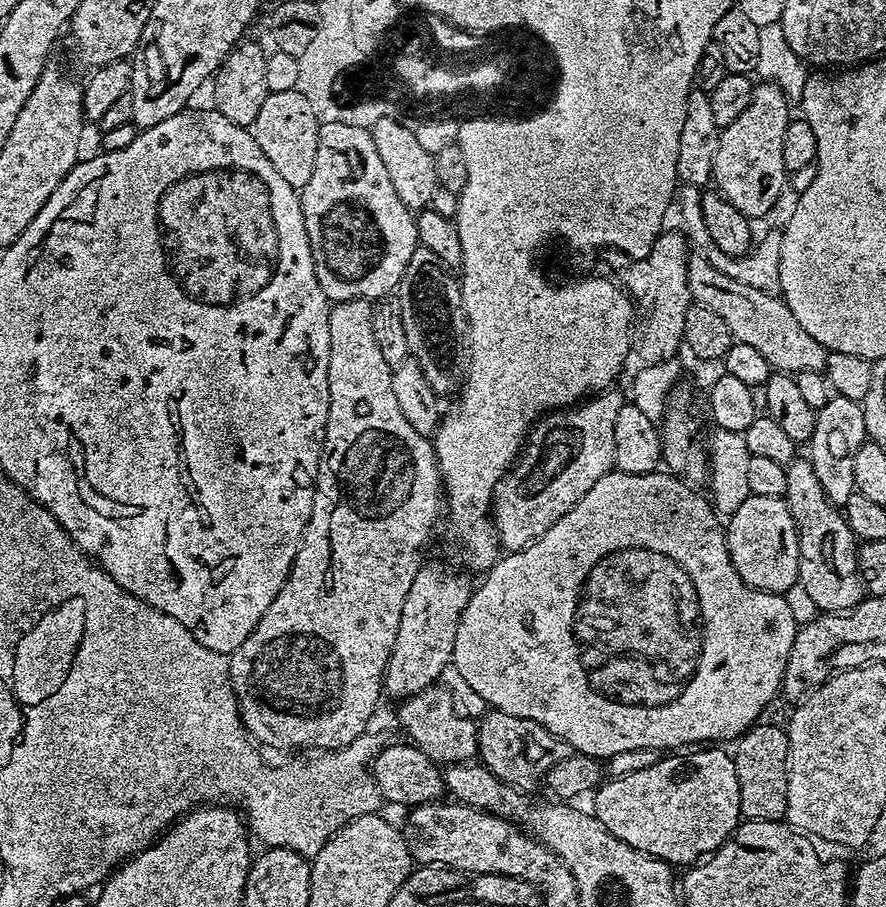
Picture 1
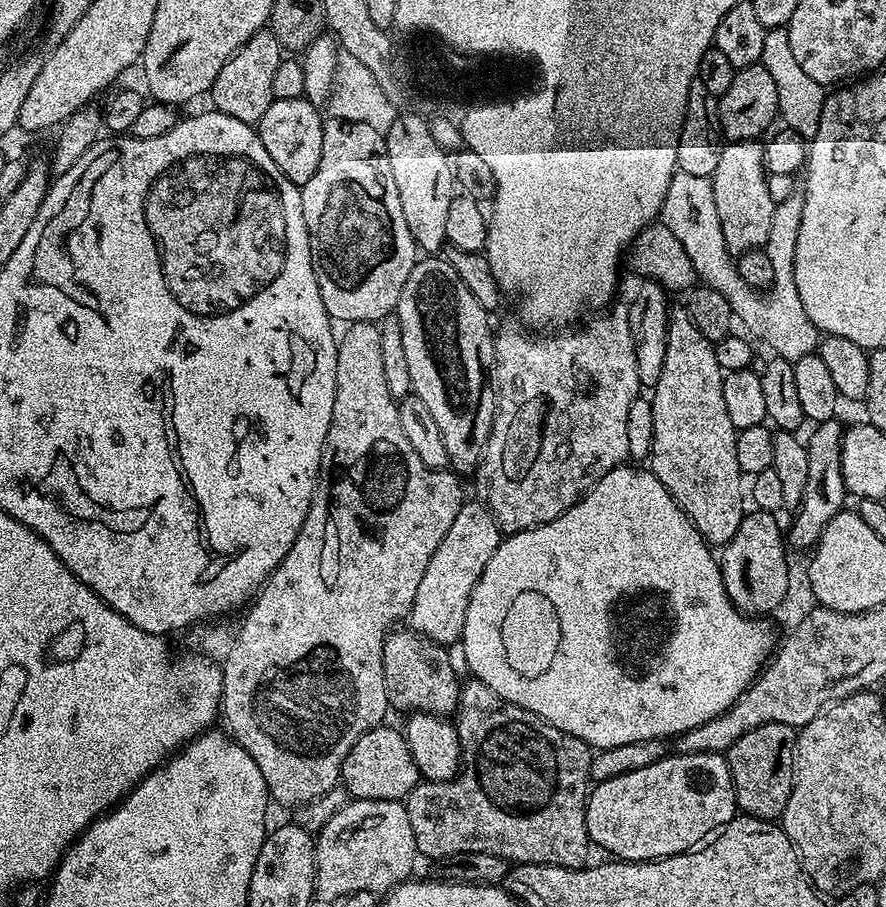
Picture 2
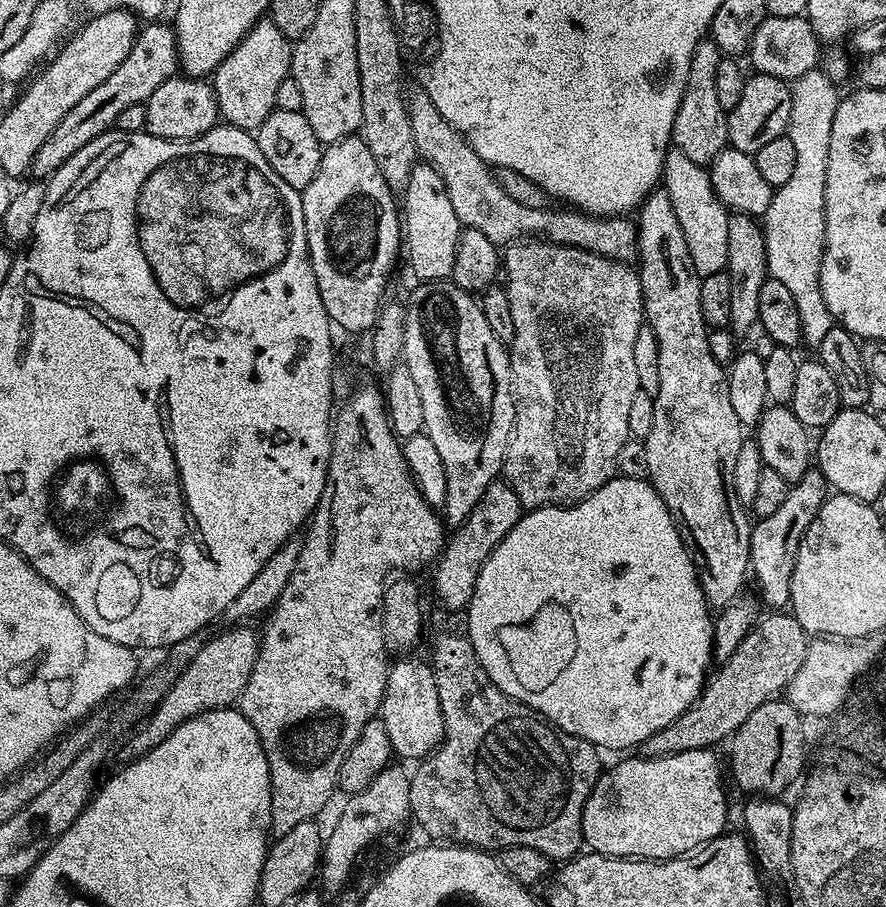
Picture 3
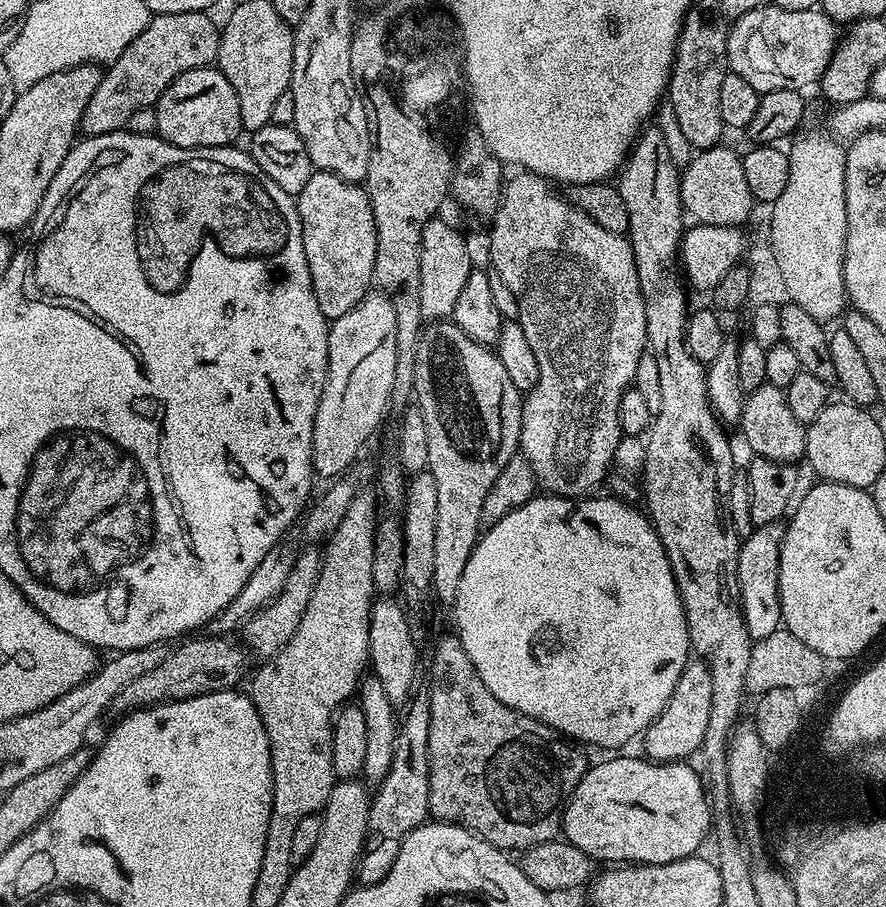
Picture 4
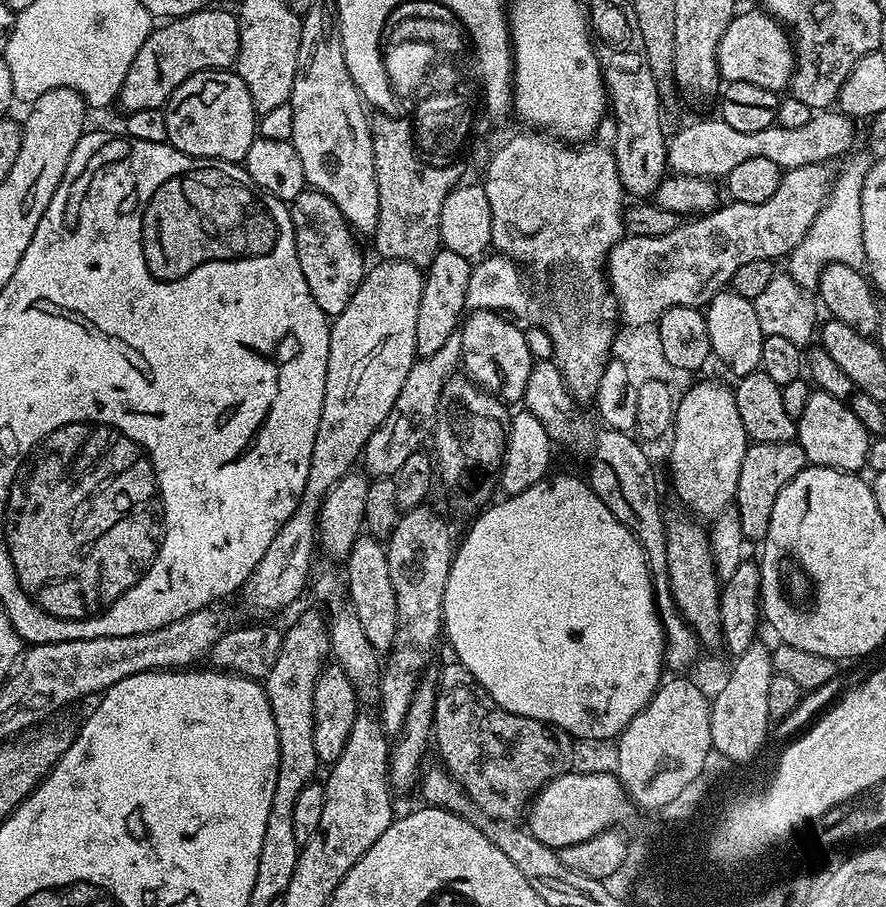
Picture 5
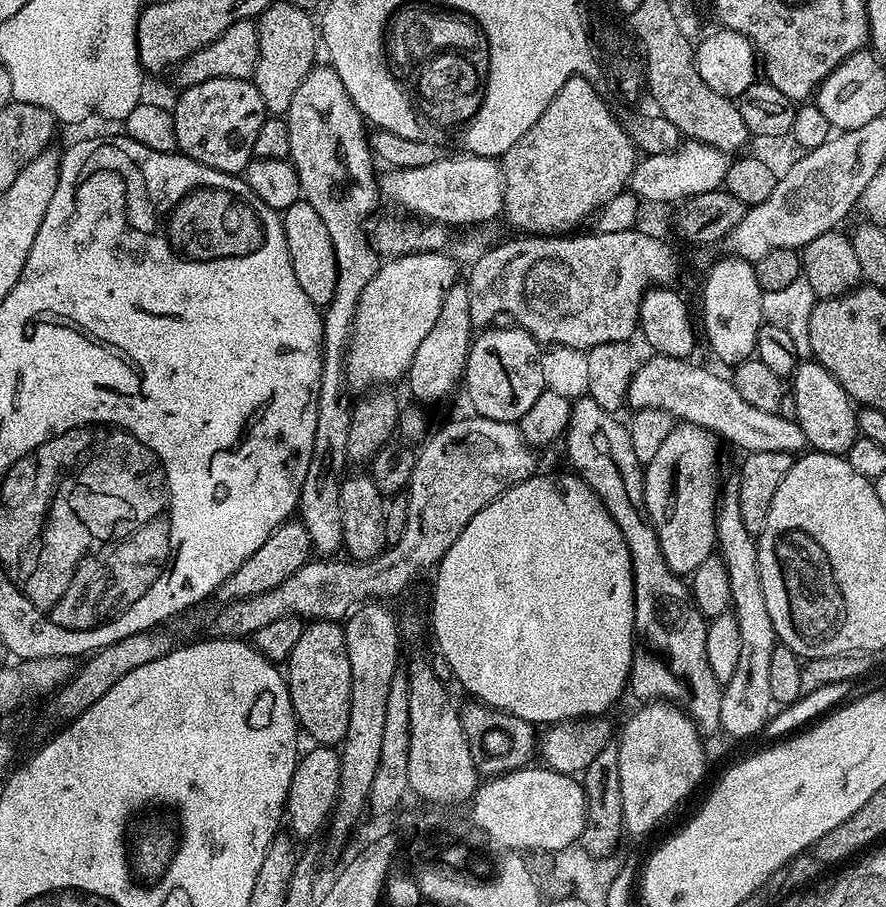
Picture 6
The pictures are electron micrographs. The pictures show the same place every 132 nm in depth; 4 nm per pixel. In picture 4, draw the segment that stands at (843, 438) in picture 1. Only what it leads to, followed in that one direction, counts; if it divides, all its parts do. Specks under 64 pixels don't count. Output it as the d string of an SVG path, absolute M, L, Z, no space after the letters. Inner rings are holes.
M780 522L753 527L749 536L743 537L738 554L738 586L740 609L744 611L744 625L752 641L761 640L781 631L780 595L778 594L778 566L784 541L785 525Z

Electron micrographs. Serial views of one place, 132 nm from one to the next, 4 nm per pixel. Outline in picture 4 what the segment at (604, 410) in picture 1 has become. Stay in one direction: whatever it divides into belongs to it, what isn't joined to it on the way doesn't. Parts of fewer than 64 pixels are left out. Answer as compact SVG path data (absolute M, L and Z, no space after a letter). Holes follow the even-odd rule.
M520 170L515 173L517 176L512 176L503 181L502 184L502 195L500 197L500 207L496 209L496 215L491 217L490 224L492 224L492 237L488 240L488 252L492 255L492 264L496 267L495 275L498 277L500 275L500 280L504 284L508 284L508 292L510 295L516 299L516 312L515 315L518 317L518 323L522 326L522 334L526 334L526 338L530 341L530 350L534 350L534 359L538 362L538 382L532 387L532 391L527 393L523 397L524 409L522 410L522 426L520 427L520 446L519 451L526 457L530 462L530 466L534 470L536 475L537 485L545 493L554 496L567 496L569 498L584 498L589 494L595 493L596 488L604 479L607 481L608 467L612 464L612 459L616 456L616 447L619 446L620 440L622 441L622 433L620 430L620 423L618 422L618 406L622 402L622 394L628 391L629 388L633 387L636 371L638 370L638 358L645 351L646 345L648 343L648 335L646 334L646 304L644 303L644 295L640 289L640 279L636 273L636 263L634 262L634 250L632 249L632 242L628 239L627 235L619 236L614 234L610 230L606 230L602 226L598 226L598 222L594 222L594 218L590 218L582 210L578 210L570 201L567 200L563 195L560 196L556 192L552 192L553 185L549 181L545 180L543 176L535 176L532 172L527 170Z

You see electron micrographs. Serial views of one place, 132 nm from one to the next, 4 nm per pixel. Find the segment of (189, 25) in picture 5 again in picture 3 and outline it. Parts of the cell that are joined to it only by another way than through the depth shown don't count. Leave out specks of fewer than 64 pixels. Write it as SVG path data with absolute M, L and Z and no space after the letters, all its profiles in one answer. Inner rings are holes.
M145 23L136 33L136 41L130 54L126 54L126 62L122 62L122 66L118 66L118 70L114 70L102 86L90 90L90 94L86 94L86 98L82 98L82 102L78 102L78 106L74 106L70 114L58 122L58 126L54 126L50 138L46 138L38 154L34 154L30 169L31 175L36 175L33 177L51 178L67 160L78 154L78 150L82 150L82 146L86 146L86 142L94 142L94 138L109 131L126 106L147 104L150 94L154 94L162 82L177 75L180 56L176 52L176 34L171 23L164 23Z

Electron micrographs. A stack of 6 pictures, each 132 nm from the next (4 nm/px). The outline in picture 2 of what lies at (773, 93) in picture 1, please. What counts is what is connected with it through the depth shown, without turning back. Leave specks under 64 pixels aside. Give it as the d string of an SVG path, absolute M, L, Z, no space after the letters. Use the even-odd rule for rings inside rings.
M737 140L725 143L720 149L718 166L710 179L714 190L714 206L718 209L718 222L722 226L722 238L726 242L728 255L739 258L748 252L763 249L768 241L777 206L777 202L770 194L769 174L765 167L763 143L760 140Z

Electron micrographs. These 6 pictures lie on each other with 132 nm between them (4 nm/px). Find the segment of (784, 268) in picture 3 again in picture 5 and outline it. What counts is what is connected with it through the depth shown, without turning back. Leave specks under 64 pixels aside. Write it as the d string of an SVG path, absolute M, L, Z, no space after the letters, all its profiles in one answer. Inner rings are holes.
M856 156L841 172L835 173L832 181L832 191L828 193L828 200L818 210L818 218L814 222L794 251L787 257L787 275L794 283L805 290L815 289L820 280L822 270L828 264L845 264L851 268L863 269L864 243L862 242L862 186L864 173L870 167L869 161Z

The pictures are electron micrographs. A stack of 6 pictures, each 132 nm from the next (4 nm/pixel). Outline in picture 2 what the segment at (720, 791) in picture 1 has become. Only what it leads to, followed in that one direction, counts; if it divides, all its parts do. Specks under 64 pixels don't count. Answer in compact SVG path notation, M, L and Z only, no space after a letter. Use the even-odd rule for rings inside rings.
M718 752L685 756L668 754L642 770L630 770L630 774L618 774L618 778L601 780L589 791L584 806L589 841L595 847L597 844L605 848L612 855L609 857L620 862L665 860L667 856L693 851L729 824L737 812L736 791L732 785L728 762Z

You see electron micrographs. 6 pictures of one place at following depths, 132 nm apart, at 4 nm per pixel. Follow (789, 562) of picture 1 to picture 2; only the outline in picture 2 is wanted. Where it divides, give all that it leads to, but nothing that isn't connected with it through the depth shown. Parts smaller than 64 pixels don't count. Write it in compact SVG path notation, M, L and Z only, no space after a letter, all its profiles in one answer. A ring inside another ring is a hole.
M752 510L738 526L738 532L720 554L720 573L723 585L733 605L744 615L764 616L776 609L786 598L790 588L788 576L788 548L782 524L770 512Z

